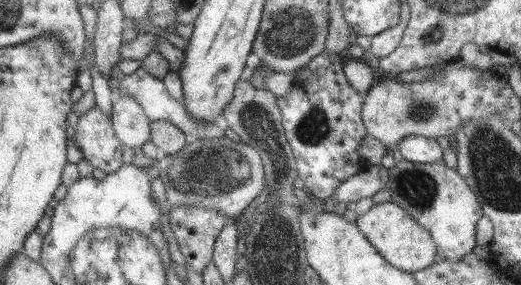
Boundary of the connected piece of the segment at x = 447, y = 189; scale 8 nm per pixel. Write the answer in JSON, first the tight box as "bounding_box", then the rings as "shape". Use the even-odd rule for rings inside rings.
{"bounding_box":[385,159,483,263],"shape":[[[404,159],[395,162],[393,167],[388,168],[385,189],[390,192],[391,203],[398,205],[416,224],[428,231],[436,247],[438,260],[456,263],[464,255],[472,253],[476,245],[474,227],[483,216],[482,209],[464,179],[456,170],[448,168],[442,159],[424,164]]]}

